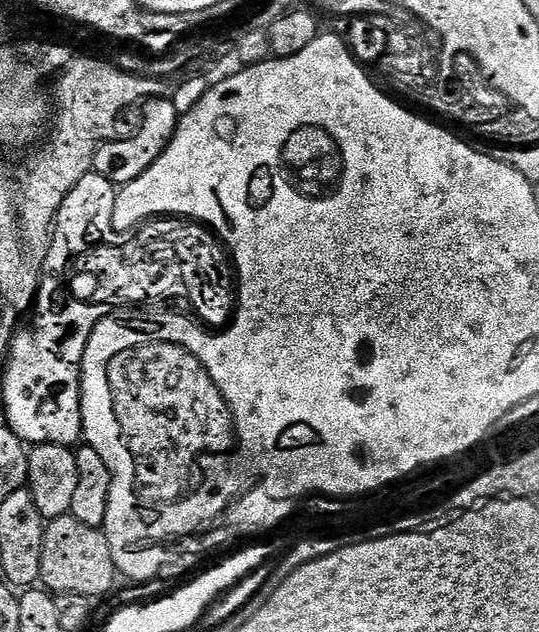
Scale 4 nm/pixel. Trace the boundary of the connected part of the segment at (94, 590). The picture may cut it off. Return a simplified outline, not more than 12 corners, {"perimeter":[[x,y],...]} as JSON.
{"perimeter":[[70,515],[46,522],[41,581],[102,598],[117,557],[106,532]]}

